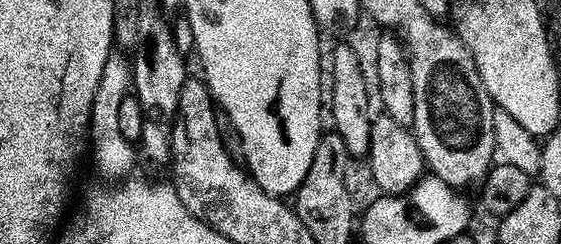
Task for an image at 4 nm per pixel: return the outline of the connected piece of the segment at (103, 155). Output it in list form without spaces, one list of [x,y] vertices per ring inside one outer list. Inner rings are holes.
[[[111,53],[103,67],[103,74],[99,79],[99,89],[95,91],[95,98],[92,102],[92,111],[89,114],[88,132],[91,137],[93,149],[93,163],[98,173],[109,181],[120,181],[128,178],[134,171],[136,148],[119,124],[119,110],[123,97],[130,92],[132,84],[132,68],[128,58],[118,53]],[[129,141],[129,142],[128,142]]]

